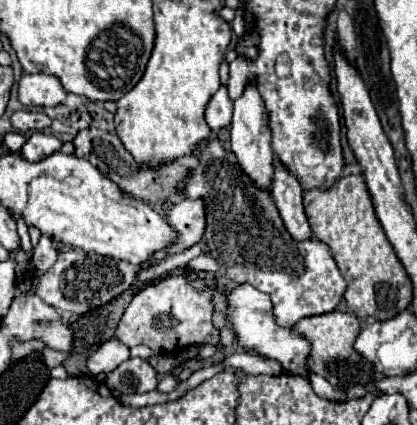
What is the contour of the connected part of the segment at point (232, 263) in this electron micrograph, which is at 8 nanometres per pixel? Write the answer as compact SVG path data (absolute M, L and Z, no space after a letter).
M215 138L209 140L205 150L201 150L199 166L191 172L187 186L183 188L183 194L187 198L203 198L207 204L207 230L205 230L205 242L209 246L209 254L217 260L225 276L237 284L249 282L255 288L261 288L263 292L269 292L273 300L273 314L277 324L281 326L295 326L297 320L313 314L325 314L337 308L337 304L343 300L343 292L347 288L345 278L341 276L331 250L327 244L321 244L319 240L305 240L297 242L285 232L283 220L271 200L269 192L257 190L245 174L241 174L241 168L233 156L233 152L225 150L223 144Z

